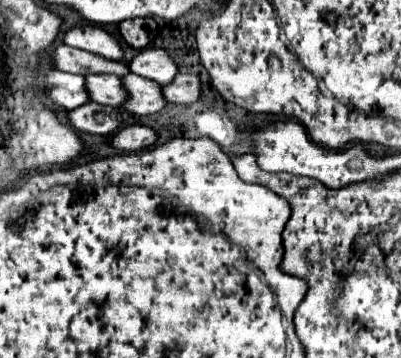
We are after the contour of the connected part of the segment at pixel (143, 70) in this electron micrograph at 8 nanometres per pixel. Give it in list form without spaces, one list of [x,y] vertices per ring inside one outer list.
[[[148,48],[148,50],[140,50],[132,62],[128,64],[130,72],[154,80],[158,84],[168,84],[172,82],[172,78],[176,76],[178,68],[176,64],[170,60],[170,56],[166,54],[166,50],[160,48]]]

